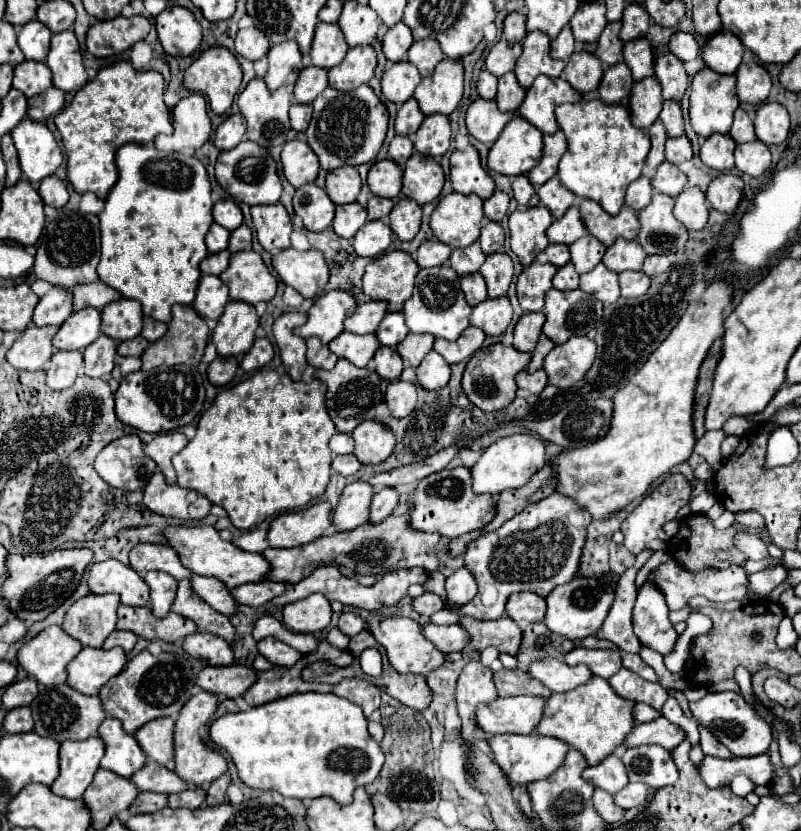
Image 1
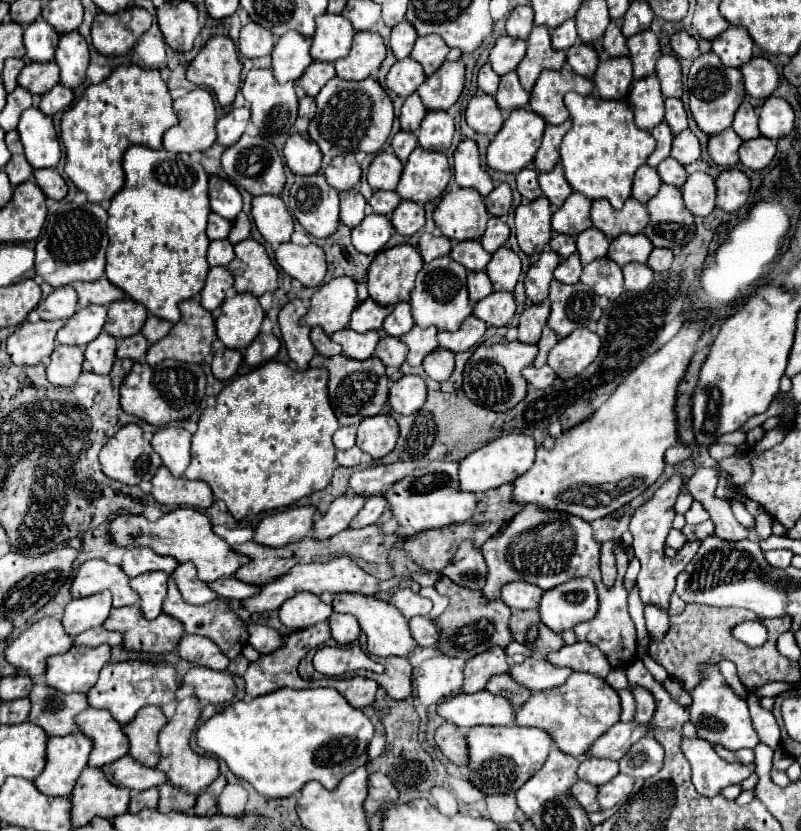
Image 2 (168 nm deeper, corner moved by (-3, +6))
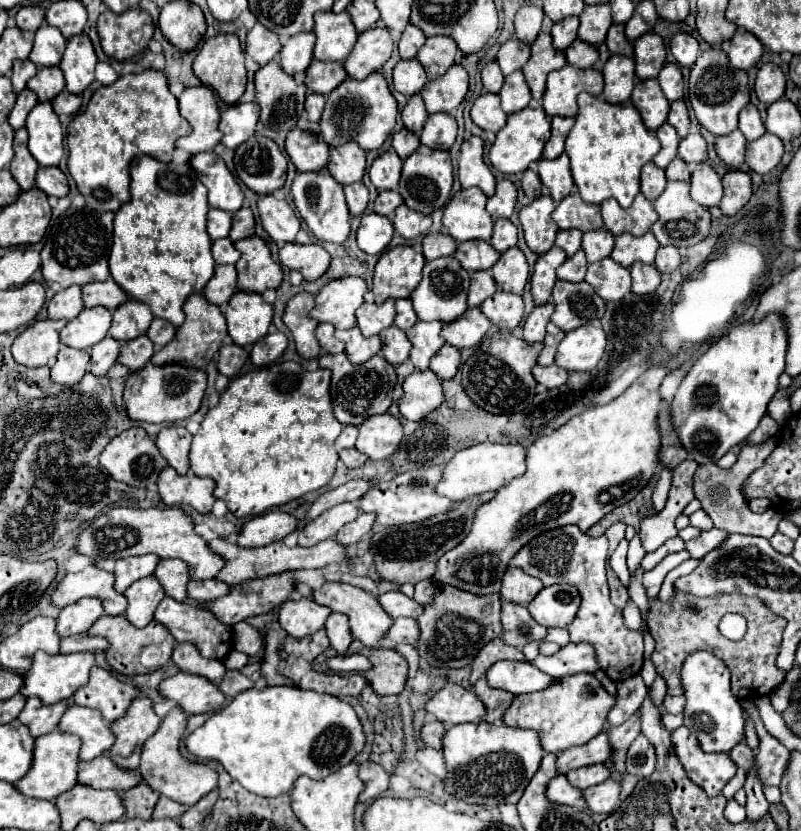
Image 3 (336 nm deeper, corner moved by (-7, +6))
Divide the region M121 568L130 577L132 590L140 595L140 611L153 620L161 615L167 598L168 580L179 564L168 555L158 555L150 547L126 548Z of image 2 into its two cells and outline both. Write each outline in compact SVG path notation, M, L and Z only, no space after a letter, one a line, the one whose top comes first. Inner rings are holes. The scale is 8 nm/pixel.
M132 547L126 548L120 565L132 578L151 571L163 571L171 577L172 572L176 571L176 567L180 564L177 559L168 555L155 554L150 547Z
M151 571L130 578L132 590L140 595L140 611L144 618L153 620L161 615L169 578L163 571Z

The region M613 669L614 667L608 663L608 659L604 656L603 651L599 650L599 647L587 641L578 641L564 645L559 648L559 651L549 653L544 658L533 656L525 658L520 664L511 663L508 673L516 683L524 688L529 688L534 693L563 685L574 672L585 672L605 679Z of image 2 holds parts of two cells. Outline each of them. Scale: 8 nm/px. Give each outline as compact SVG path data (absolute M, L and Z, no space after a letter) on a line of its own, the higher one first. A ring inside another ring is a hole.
M587 641L564 645L559 651L546 655L544 659L558 667L570 667L573 673L585 672L603 679L614 669L603 651Z
M540 656L527 657L523 663L510 665L511 677L531 692L546 691L567 682L573 674L570 667L558 667Z

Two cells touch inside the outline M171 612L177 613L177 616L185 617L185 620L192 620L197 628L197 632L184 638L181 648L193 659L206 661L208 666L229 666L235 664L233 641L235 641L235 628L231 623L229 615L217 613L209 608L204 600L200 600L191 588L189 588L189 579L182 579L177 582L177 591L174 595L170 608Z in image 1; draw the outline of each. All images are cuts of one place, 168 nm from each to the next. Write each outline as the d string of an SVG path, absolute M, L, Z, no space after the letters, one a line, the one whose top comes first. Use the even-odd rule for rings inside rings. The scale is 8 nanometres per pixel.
M189 579L177 582L177 591L170 611L177 613L177 616L185 617L185 620L192 620L197 628L197 633L210 633L221 637L222 640L233 646L235 628L230 616L217 613L214 609L209 608L204 600L200 600L200 597L197 597L189 588Z
M197 633L184 638L181 648L193 659L206 661L208 666L229 666L235 664L233 646L221 637L210 633Z

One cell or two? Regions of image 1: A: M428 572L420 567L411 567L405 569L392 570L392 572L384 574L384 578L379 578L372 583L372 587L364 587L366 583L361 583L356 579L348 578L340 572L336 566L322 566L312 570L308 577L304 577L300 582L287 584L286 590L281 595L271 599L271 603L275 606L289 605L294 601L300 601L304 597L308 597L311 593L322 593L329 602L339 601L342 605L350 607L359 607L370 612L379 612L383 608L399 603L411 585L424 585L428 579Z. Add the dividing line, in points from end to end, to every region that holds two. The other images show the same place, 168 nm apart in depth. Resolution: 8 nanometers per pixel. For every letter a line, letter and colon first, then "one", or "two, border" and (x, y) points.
A: one

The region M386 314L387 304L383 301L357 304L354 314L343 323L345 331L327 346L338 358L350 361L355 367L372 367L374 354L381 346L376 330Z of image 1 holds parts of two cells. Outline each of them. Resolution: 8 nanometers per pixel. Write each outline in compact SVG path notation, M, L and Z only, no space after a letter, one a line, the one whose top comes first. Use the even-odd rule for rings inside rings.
M367 300L357 304L357 307L350 317L344 321L345 331L365 335L375 333L378 326L387 314L387 304L383 301Z
M343 331L327 346L338 358L350 361L355 367L364 368L372 367L374 354L381 344L375 333L360 335Z

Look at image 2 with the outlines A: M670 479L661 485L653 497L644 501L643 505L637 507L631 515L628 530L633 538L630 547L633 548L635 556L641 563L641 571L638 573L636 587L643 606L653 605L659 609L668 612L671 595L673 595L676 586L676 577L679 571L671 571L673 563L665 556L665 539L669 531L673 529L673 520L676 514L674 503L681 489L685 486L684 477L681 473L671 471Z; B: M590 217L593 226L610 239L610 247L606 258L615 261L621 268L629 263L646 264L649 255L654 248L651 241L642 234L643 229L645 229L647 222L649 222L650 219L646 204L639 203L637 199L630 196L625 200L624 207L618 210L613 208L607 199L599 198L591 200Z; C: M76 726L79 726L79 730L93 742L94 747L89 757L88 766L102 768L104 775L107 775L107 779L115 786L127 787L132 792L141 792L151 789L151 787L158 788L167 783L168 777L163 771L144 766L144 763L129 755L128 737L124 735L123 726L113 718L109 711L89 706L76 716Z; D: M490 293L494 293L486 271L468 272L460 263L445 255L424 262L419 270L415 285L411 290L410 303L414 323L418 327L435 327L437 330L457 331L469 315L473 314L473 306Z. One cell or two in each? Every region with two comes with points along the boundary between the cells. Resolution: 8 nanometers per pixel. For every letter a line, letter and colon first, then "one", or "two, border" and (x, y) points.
A: one
B: two, border (641, 233), (631, 234), (623, 232), (610, 240)
C: two, border (128, 755), (121, 756), (101, 767)
D: two, border (468, 272), (465, 282), (468, 301), (472, 306)

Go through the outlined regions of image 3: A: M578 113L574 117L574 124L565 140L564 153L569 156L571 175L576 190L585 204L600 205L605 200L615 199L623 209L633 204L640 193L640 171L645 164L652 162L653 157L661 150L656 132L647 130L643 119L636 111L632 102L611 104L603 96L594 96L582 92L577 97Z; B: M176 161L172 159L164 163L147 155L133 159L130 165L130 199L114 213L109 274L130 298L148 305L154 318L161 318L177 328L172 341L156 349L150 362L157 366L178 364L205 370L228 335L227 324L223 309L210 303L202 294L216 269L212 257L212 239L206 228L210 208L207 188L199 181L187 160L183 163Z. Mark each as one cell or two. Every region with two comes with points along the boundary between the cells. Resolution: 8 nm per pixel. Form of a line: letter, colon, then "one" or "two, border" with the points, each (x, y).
A: one
B: two, border (201, 293), (194, 292), (184, 301), (182, 306), (184, 320), (178, 328)

